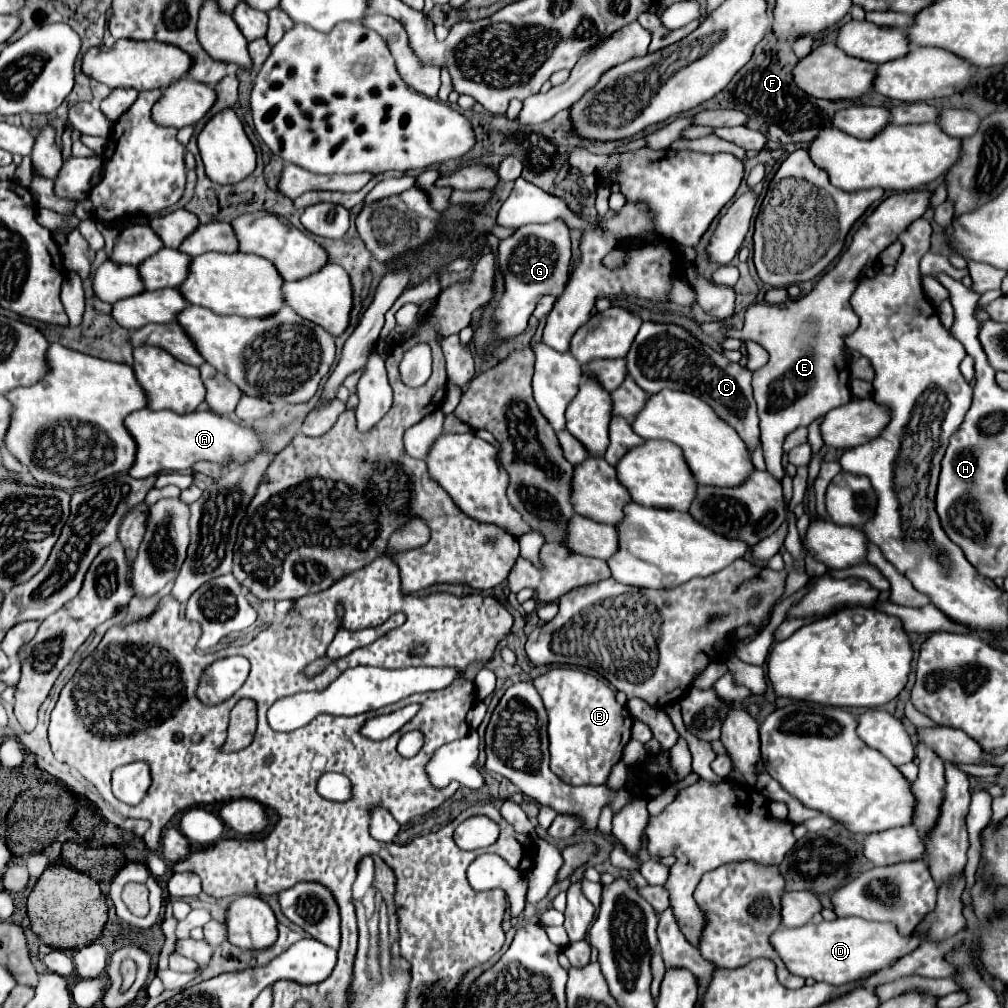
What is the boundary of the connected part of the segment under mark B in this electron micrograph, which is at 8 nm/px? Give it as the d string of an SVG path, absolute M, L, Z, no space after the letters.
M555 666L533 679L533 685L549 713L551 769L569 785L605 785L631 739L633 719L627 707L617 703L607 683L578 667Z

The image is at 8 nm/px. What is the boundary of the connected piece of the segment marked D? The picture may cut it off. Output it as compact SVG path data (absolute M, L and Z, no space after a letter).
M859 917L823 921L819 925L803 925L797 929L781 927L771 935L771 945L785 961L787 969L801 977L813 977L815 981L825 981L829 985L845 985L877 973L897 961L899 957L911 953L919 947L919 937L903 937L893 923L873 923Z

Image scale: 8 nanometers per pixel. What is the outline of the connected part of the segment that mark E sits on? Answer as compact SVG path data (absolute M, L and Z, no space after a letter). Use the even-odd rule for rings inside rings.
M925 191L895 193L887 197L859 227L839 263L817 281L809 295L795 301L791 299L785 307L767 303L751 305L745 311L745 327L741 330L730 328L725 332L726 339L751 339L769 353L769 363L753 373L753 395L761 419L765 463L775 477L783 477L781 459L785 437L797 427L807 427L813 419L851 401L849 363L843 355L843 337L859 327L859 317L849 299L861 281L861 273L865 273L865 269L877 261L879 253L895 243L899 235L925 213L929 199L931 195ZM738 332L739 338L736 338L734 333Z

